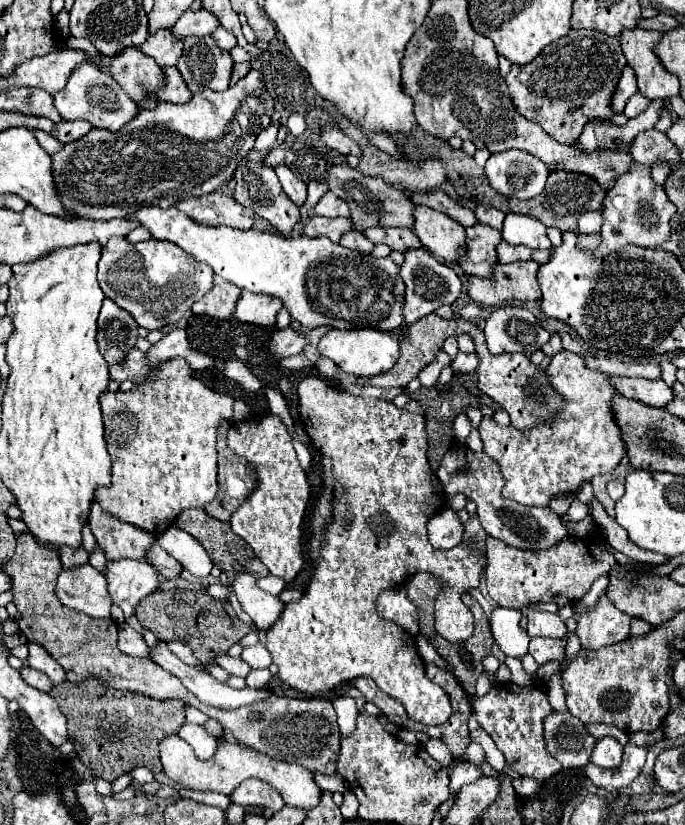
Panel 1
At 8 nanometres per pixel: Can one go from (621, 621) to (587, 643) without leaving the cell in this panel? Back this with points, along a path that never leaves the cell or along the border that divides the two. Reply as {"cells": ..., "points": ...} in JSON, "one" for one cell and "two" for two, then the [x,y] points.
{"cells":"one","points":[[603,630]]}

